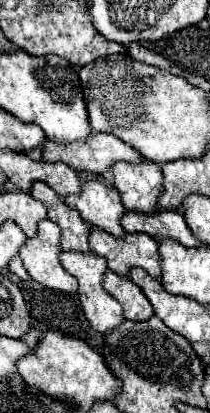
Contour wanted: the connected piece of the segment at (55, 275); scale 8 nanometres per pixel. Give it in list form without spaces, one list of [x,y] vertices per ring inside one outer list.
[[[47,218],[39,222],[37,236],[27,238],[19,248],[23,266],[35,282],[59,292],[77,292],[75,278],[59,262],[59,252],[59,226]]]

